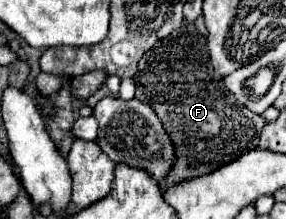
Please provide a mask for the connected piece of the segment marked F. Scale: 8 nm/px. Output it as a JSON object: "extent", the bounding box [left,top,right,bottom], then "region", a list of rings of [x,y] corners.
{"extent":[133,25,267,181],"region":[[[193,25],[175,29],[149,49],[141,57],[133,81],[137,85],[135,97],[139,101],[149,101],[177,147],[177,163],[167,181],[201,177],[215,171],[225,161],[231,163],[245,151],[257,147],[259,135],[267,125],[261,115],[237,107],[233,95],[225,91],[221,77],[211,67],[205,37]]]}

